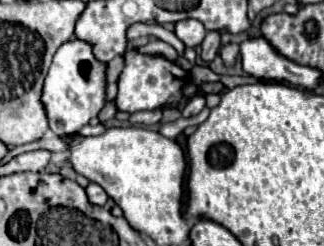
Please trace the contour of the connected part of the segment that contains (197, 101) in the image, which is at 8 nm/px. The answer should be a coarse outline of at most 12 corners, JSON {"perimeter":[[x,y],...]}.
{"perimeter":[[193,96],[183,106],[185,118],[205,108],[205,96]]}

